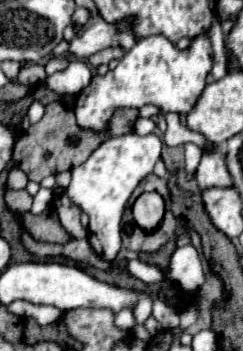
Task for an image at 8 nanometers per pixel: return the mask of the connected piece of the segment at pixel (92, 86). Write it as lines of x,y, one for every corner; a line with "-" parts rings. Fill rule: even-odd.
206,34
194,38
188,50
178,50
164,36
142,38
132,50
128,50
114,70
106,76
94,76
80,92
74,104
78,124
88,130
102,130
102,126
112,118
114,108
142,108
146,104
160,108
160,112
188,114
202,96
206,76
212,70
212,58
212,46

